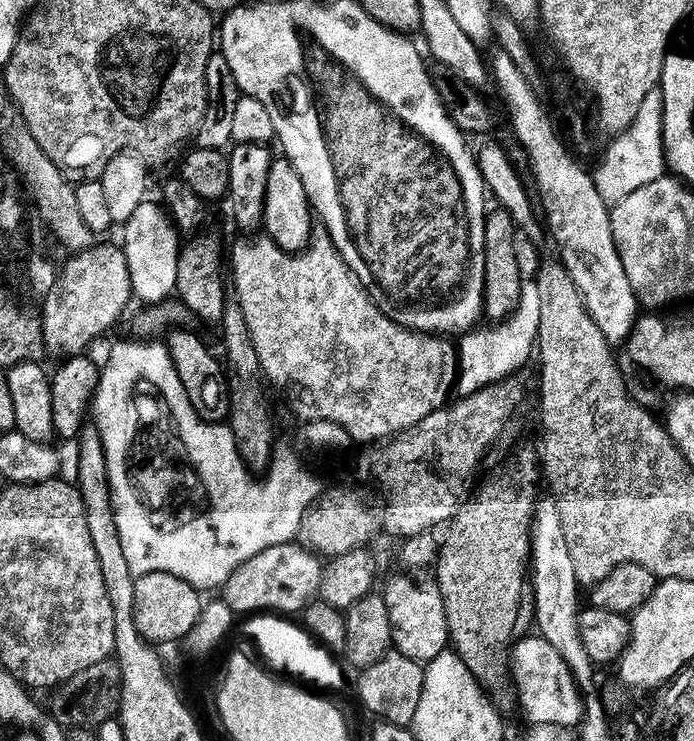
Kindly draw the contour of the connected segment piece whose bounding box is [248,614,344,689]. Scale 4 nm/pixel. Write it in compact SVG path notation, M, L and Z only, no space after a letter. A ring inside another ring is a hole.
M256 614L248 624L248 636L256 643L256 648L276 668L289 672L297 681L309 680L317 689L340 688L344 684L344 672L336 665L331 651L317 642L299 623L291 624L291 619L276 614Z

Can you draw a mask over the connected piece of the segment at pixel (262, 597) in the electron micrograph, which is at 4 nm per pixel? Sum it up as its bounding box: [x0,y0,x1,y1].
[222,543,322,614]

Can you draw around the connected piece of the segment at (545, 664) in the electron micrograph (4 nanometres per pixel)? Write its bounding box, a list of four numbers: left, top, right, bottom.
[512,634,574,725]

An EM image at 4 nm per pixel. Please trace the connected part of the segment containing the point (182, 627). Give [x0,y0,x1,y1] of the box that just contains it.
[134,572,202,646]

